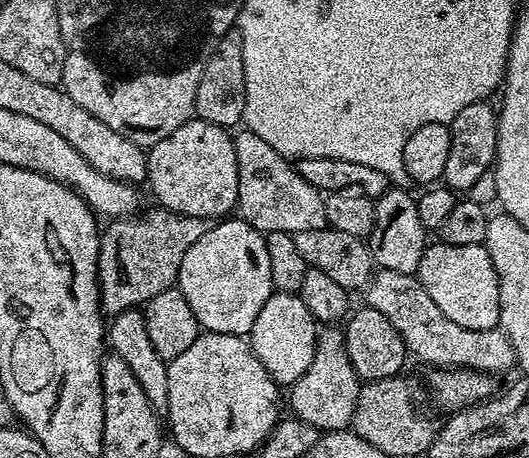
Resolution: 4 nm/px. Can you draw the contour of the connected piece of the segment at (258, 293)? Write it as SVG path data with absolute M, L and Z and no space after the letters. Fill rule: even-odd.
M228 217L217 222L206 233L206 237L198 237L198 241L194 241L190 249L186 249L186 257L182 257L180 266L178 289L186 297L190 309L194 309L194 317L205 332L247 336L254 321L262 313L262 307L274 294L267 238L239 217Z

